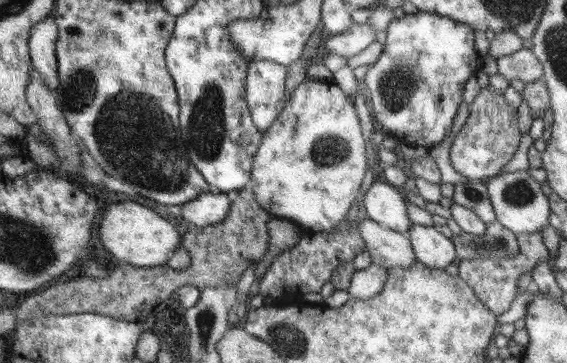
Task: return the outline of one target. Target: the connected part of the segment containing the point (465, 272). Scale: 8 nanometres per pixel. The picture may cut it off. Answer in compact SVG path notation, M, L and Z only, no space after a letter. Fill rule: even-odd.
M541 231L532 234L516 234L519 242L518 254L512 257L492 259L489 254L479 254L476 259L460 260L457 263L458 276L464 279L494 314L502 314L511 307L511 302L517 296L520 277L532 272L538 263L548 262L548 249L542 241Z

